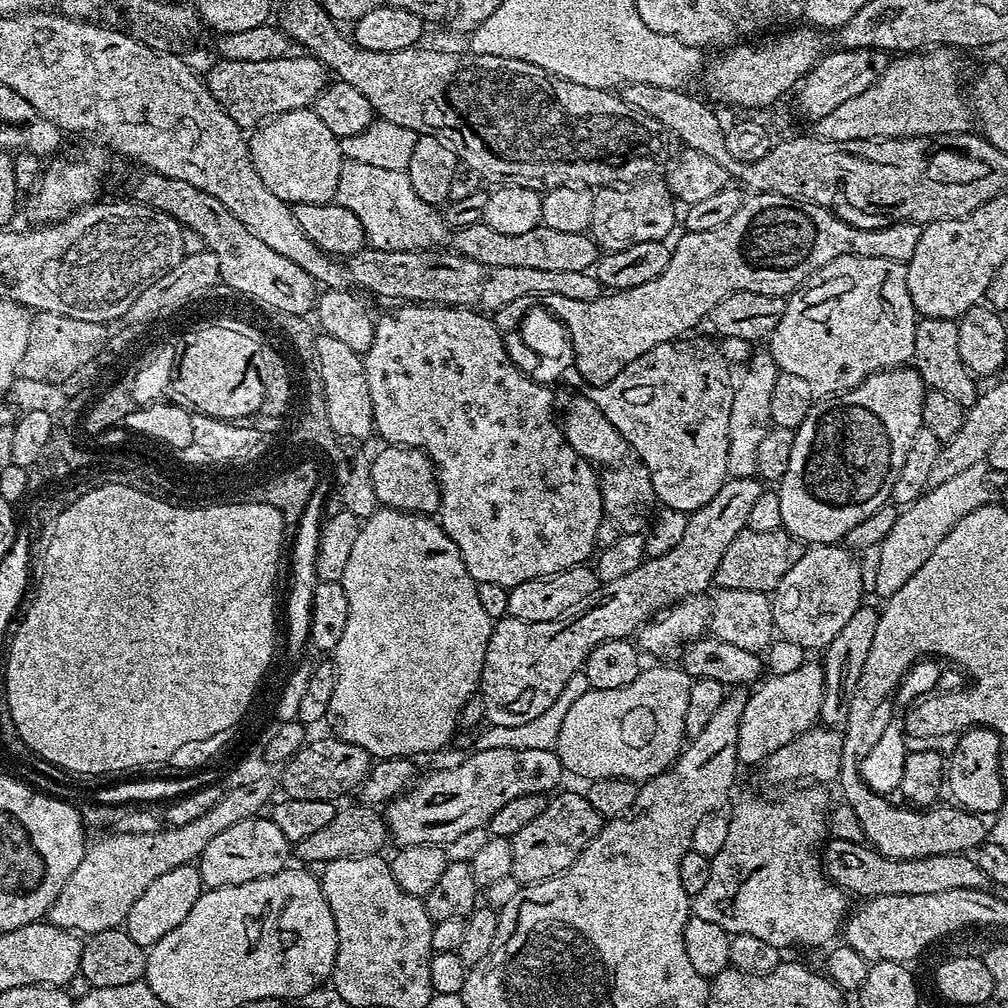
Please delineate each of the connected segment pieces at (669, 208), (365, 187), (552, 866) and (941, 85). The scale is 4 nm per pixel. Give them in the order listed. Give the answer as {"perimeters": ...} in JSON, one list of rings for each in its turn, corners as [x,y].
{"perimeters":[[[[645,178],[623,186],[609,186],[607,188],[598,188],[594,192],[594,210],[592,211],[592,227],[591,235],[598,241],[599,247],[604,250],[622,250],[626,246],[635,246],[637,242],[654,242],[655,240],[667,241],[668,235],[672,232],[672,227],[678,224],[678,212],[676,216],[677,201],[672,195],[672,191],[668,189],[667,183],[663,179]]],[[[345,161],[339,171],[335,203],[355,214],[369,247],[409,252],[439,247],[450,229],[439,207],[424,202],[414,191],[407,171],[385,170],[366,163]]],[[[564,792],[561,796],[555,796],[549,799],[546,810],[542,810],[534,822],[511,837],[514,850],[512,876],[521,886],[537,884],[539,880],[549,880],[563,874],[606,823],[605,817],[600,816],[594,806],[590,806],[587,795]]],[[[932,46],[927,50],[921,51],[919,54],[900,54],[895,58],[889,59],[884,73],[869,88],[862,90],[862,94],[858,94],[850,102],[846,102],[844,107],[837,110],[835,114],[826,116],[818,121],[819,131],[826,134],[830,140],[836,140],[839,136],[844,136],[847,140],[871,140],[882,136],[941,136],[947,132],[969,131],[970,104],[966,99],[965,93],[964,96],[960,93],[960,64],[956,61],[956,56],[957,53],[953,49],[943,46]]]]}

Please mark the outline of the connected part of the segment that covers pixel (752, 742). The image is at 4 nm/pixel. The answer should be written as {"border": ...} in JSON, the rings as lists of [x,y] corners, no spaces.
{"border":[[[805,662],[791,674],[769,675],[756,690],[756,693],[753,691],[749,695],[746,710],[742,710],[742,722],[738,726],[738,758],[744,766],[763,765],[768,756],[774,754],[774,750],[786,746],[786,742],[798,738],[798,734],[802,734],[820,720],[824,665],[820,662]]]}

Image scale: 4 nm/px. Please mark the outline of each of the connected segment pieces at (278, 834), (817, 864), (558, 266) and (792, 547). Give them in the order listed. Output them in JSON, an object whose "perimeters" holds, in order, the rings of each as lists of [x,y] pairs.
{"perimeters":[[[[260,814],[250,820],[234,822],[222,834],[214,834],[198,861],[200,882],[205,889],[238,886],[270,874],[278,874],[290,864],[290,841],[267,815]]],[[[796,786],[785,791],[788,793],[781,800],[742,801],[728,820],[728,833],[720,849],[711,853],[710,879],[701,892],[691,897],[691,911],[698,918],[706,918],[706,922],[722,926],[732,936],[754,934],[754,938],[762,938],[762,942],[770,942],[770,946],[781,950],[787,950],[791,944],[806,944],[810,948],[831,945],[849,915],[850,896],[822,870],[822,849],[830,836],[827,791],[824,786]]],[[[481,222],[455,229],[454,238],[455,236],[455,251],[486,266],[526,266],[529,270],[587,272],[595,269],[598,259],[597,241],[588,232],[550,230],[550,226],[542,223],[534,230],[524,231],[523,234],[501,234],[494,230],[494,226]]],[[[743,528],[738,534],[738,538],[734,538],[734,542],[730,542],[729,549],[722,556],[722,562],[718,564],[715,587],[717,589],[734,588],[775,593],[782,578],[786,578],[786,574],[790,574],[794,562],[798,562],[798,558],[802,558],[804,551],[806,548],[800,539],[784,531],[783,528],[778,530]]]]}

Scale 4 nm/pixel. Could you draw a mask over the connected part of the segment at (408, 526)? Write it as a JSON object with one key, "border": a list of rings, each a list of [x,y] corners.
{"border":[[[383,506],[377,507],[373,516],[367,517],[360,525],[360,533],[358,539],[354,541],[354,547],[350,550],[350,558],[346,562],[346,570],[342,574],[340,584],[346,590],[346,602],[348,603],[348,613],[346,614],[346,630],[342,630],[342,638],[338,638],[338,646],[335,652],[331,653],[330,663],[335,668],[334,674],[334,694],[330,694],[330,706],[328,707],[328,715],[326,724],[329,724],[331,735],[338,740],[346,742],[354,742],[354,746],[362,746],[362,750],[366,750],[369,757],[379,758],[382,760],[391,760],[394,756],[402,756],[405,758],[417,758],[423,752],[436,752],[451,736],[452,731],[457,731],[460,711],[466,702],[466,698],[477,695],[480,687],[480,675],[482,674],[482,662],[486,658],[486,646],[490,642],[490,634],[492,633],[493,618],[486,614],[485,608],[482,607],[478,600],[478,590],[476,589],[477,582],[470,574],[470,570],[466,570],[466,562],[462,562],[462,554],[458,550],[458,546],[454,546],[454,542],[444,533],[444,528],[431,515],[417,514],[415,512],[400,512],[396,508],[386,508]]]}

